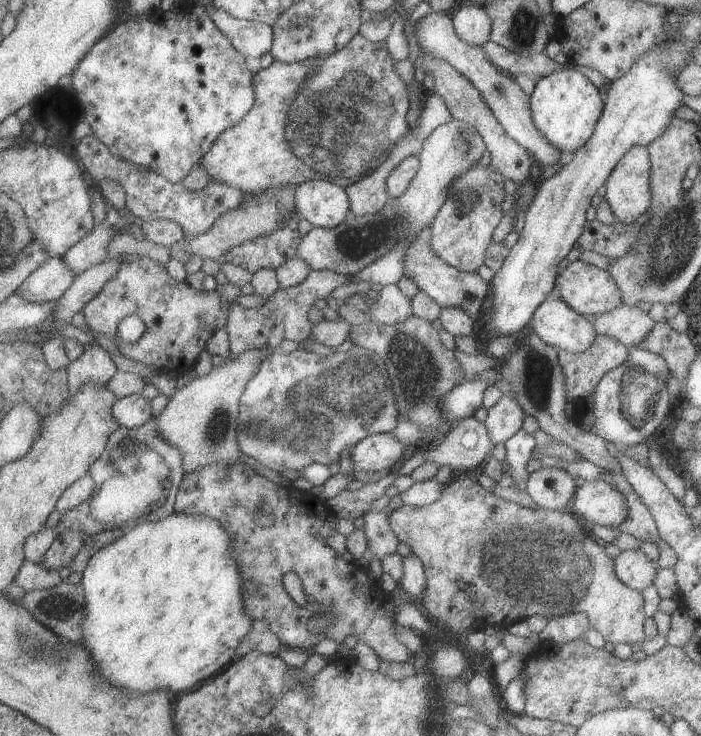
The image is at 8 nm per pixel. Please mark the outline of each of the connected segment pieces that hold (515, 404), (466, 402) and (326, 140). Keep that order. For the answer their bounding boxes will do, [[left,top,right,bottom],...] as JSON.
[[484,394,525,445],[439,378,489,423],[202,34,411,196]]

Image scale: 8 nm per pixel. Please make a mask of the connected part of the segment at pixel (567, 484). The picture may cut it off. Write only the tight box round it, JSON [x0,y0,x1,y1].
[525,467,575,510]

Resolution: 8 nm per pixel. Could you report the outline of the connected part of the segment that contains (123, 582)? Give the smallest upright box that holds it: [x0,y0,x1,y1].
[81,513,253,692]

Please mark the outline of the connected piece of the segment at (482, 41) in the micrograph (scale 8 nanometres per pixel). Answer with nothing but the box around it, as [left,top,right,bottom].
[453,4,492,47]

